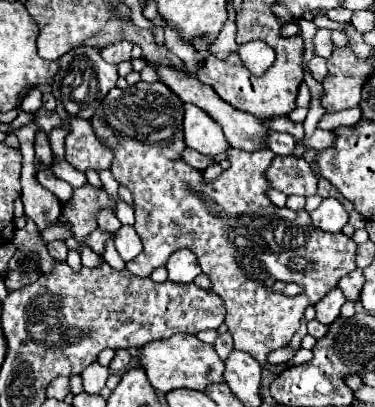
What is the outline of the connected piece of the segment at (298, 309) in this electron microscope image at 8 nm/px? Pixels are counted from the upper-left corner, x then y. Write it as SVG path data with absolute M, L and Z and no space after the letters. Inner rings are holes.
M140 81L136 85L130 85L128 89L110 89L96 113L92 115L94 119L90 119L96 137L114 153L114 179L120 185L128 187L134 197L134 229L142 237L144 251L134 261L128 261L126 269L132 275L150 277L150 273L156 267L166 265L168 257L174 251L190 249L198 257L202 271L210 277L212 289L224 299L226 327L234 337L234 347L254 355L264 369L268 367L272 373L280 373L284 365L268 365L268 353L286 347L300 327L304 309L308 305L316 305L330 289L338 285L342 275L356 269L358 245L344 233L328 233L320 231L318 227L312 227L312 221L306 211L280 209L268 199L266 191L270 189L270 181L266 179L266 169L274 159L274 153L270 149L248 153L230 147L230 169L226 169L224 175L220 175L212 183L204 183L202 173L182 159L182 151L186 149L182 115L184 103L176 97L174 91L168 89L168 85L164 85L162 81ZM286 283L296 283L300 287L298 295L284 295L286 287L282 285Z

